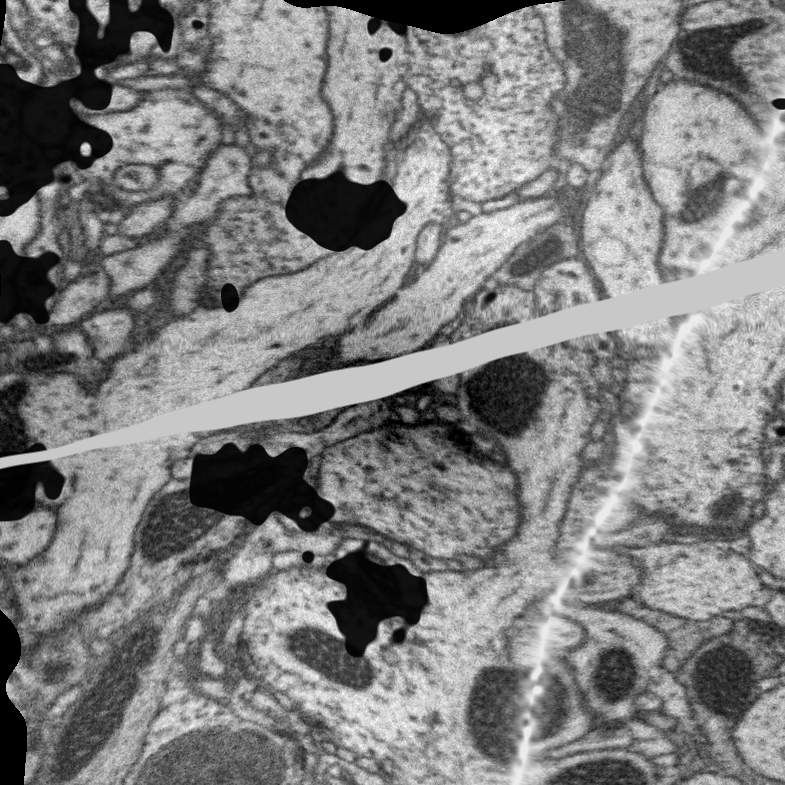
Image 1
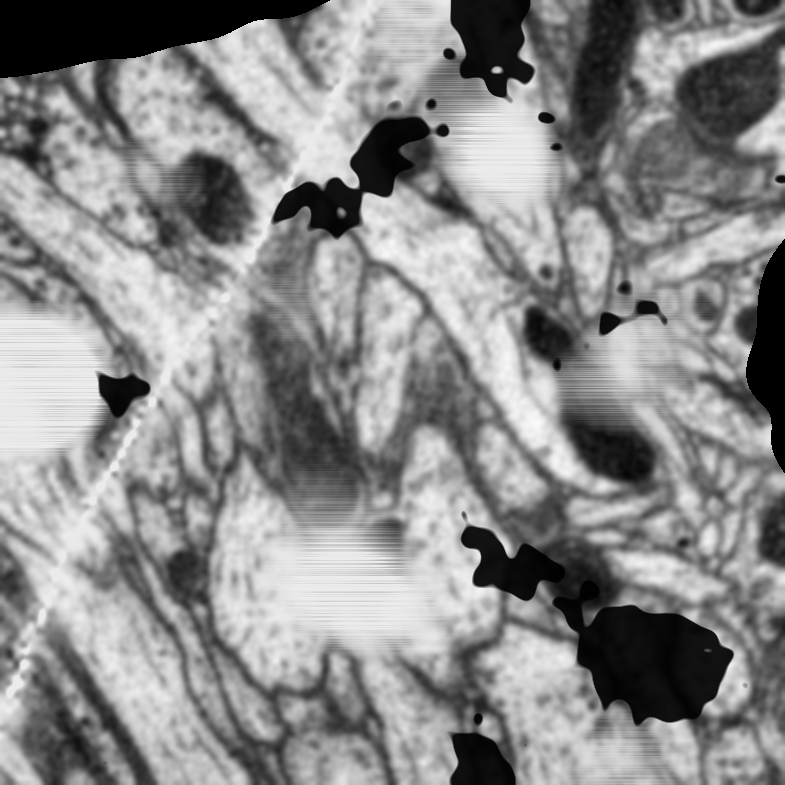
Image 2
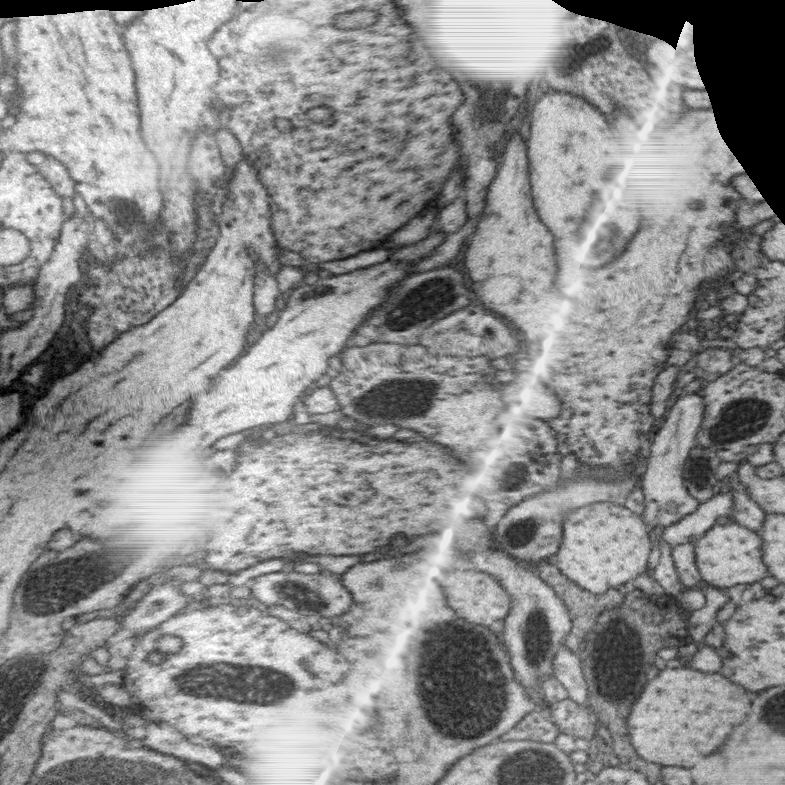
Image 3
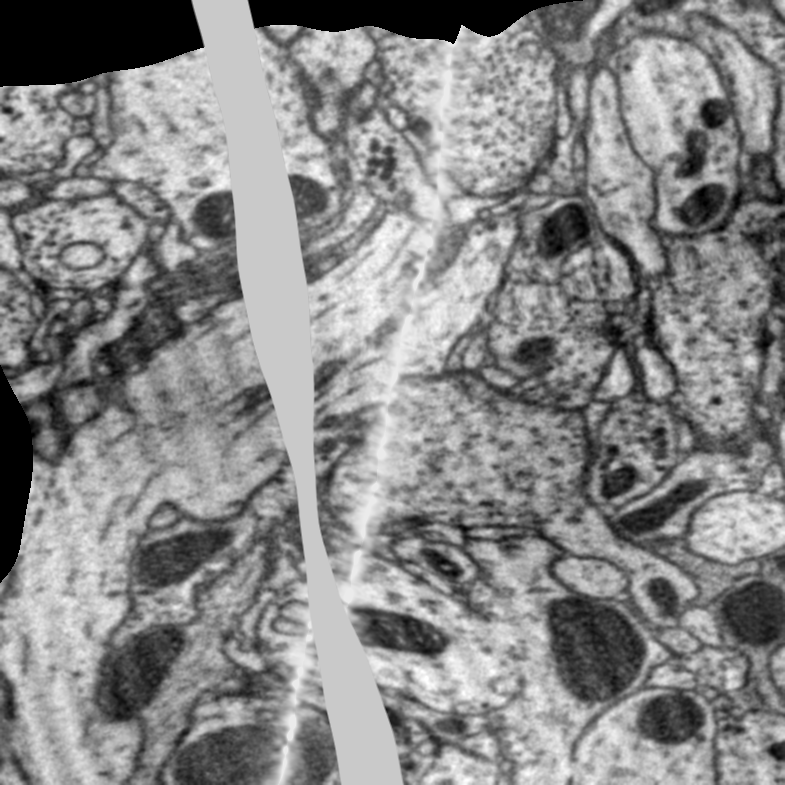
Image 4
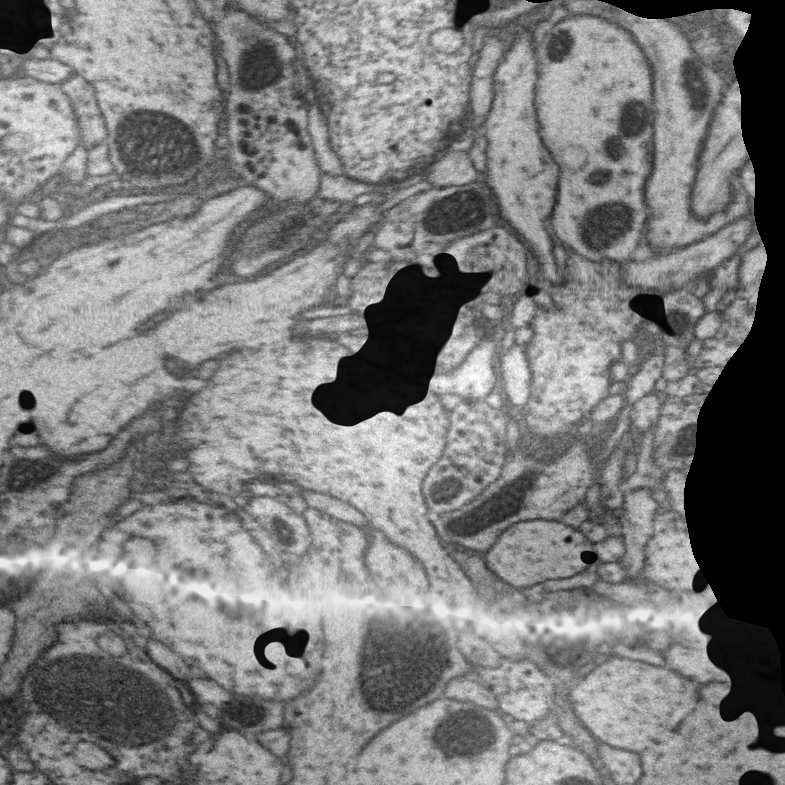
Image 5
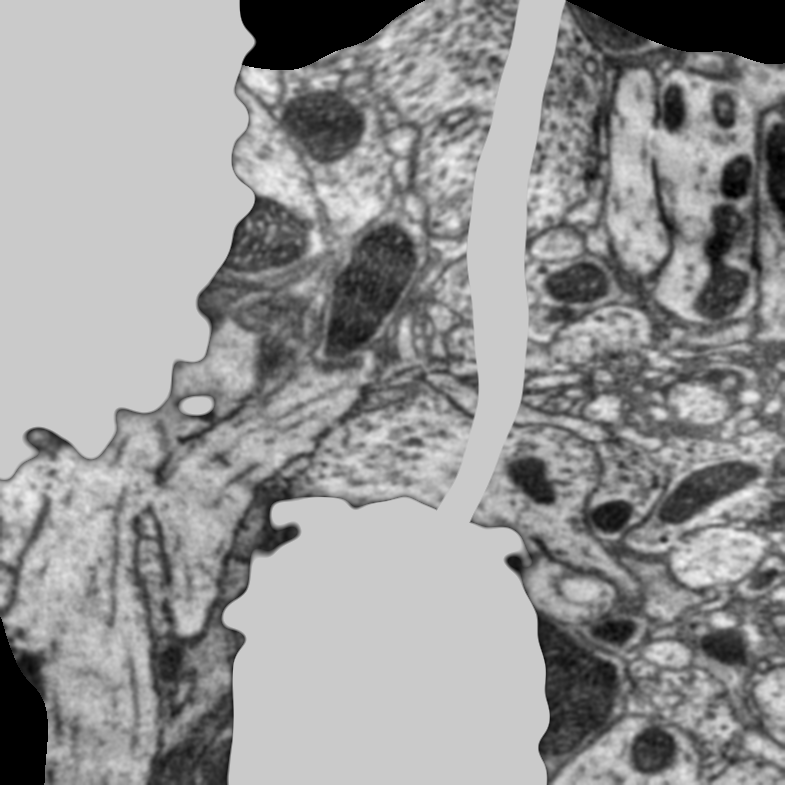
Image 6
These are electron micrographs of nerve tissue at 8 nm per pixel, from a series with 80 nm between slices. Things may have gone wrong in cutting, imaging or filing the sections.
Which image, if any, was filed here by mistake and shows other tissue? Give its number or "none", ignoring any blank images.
2

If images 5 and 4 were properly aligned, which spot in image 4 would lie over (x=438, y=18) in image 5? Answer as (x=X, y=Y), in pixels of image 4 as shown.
(x=521, y=28)

